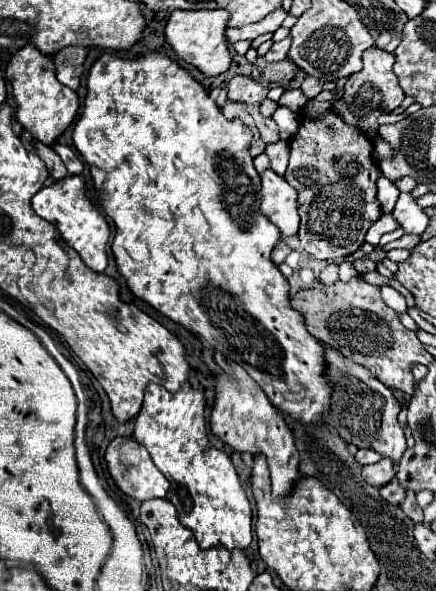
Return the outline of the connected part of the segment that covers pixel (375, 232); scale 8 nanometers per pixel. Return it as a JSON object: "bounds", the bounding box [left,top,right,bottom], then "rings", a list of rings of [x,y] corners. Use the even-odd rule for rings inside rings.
{"bounds":[365,214,399,246],"rings":[[[383,214],[369,230],[367,230],[367,236],[365,240],[371,244],[371,246],[377,246],[379,244],[379,238],[387,232],[393,232],[399,228],[399,222],[393,218],[393,214]]]}

